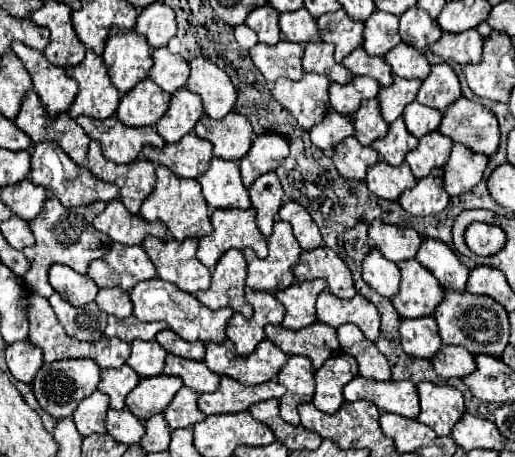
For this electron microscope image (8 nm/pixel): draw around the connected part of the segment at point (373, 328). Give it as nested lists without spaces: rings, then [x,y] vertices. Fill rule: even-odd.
[[[323,291],[317,297],[317,321],[335,329],[345,323],[353,323],[365,333],[369,341],[375,343],[379,339],[379,311],[361,295],[355,295],[351,301],[343,301],[329,291]]]

